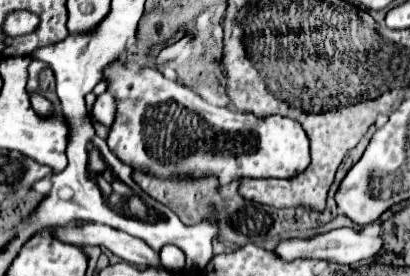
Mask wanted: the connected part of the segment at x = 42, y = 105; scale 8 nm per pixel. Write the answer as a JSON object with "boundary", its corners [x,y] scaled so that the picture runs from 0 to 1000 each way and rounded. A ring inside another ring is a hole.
{"boundary":[[[73,333],[68,348],[73,348],[73,377],[78,377],[78,391],[83,391],[93,413],[102,413],[102,420],[117,420],[117,413],[137,406],[132,377],[127,377],[117,355],[107,355],[98,333]]]}

